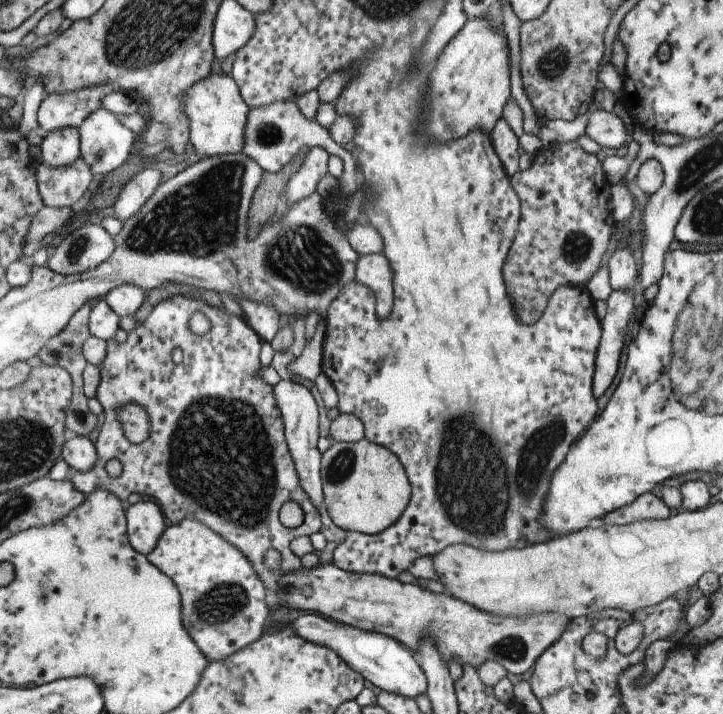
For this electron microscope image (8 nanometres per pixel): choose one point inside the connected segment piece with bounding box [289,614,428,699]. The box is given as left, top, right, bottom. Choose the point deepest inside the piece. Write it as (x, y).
(387, 664)

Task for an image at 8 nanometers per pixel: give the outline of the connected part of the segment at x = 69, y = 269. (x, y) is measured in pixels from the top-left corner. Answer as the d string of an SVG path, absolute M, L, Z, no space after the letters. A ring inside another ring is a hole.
M84 222L51 249L47 269L61 275L87 272L110 258L113 250L112 237L100 225Z

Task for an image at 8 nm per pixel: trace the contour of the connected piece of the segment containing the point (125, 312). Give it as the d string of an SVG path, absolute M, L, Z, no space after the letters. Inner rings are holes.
M119 284L103 296L103 302L113 310L120 320L123 320L135 315L144 296L145 291L133 284Z

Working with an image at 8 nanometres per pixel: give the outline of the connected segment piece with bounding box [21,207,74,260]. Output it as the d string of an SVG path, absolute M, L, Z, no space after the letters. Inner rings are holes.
M41 208L31 220L30 226L24 237L24 244L21 252L24 259L29 260L34 252L41 248L43 236L49 233L57 232L63 225L69 222L73 217L71 208Z

